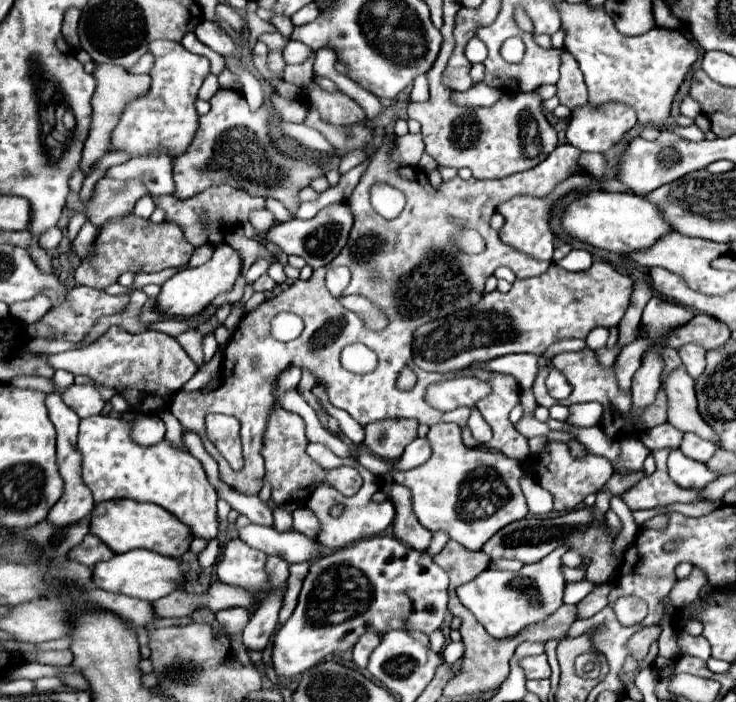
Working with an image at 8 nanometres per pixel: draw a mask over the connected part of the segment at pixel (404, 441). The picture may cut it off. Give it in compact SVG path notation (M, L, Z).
M381 420L365 426L365 446L383 460L399 460L405 446L417 438L417 420Z

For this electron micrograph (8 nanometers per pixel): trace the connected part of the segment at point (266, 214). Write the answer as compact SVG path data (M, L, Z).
M259 210L259 212L251 212L249 222L257 228L259 234L265 234L267 230L271 230L275 226L275 216L269 210Z

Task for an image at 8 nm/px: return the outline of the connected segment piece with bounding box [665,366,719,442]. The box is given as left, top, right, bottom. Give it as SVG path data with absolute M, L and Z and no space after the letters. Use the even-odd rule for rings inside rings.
M677 368L665 382L665 392L669 398L669 424L679 428L681 432L699 434L705 440L719 442L715 430L699 416L697 396L695 396L695 380L687 376L685 368Z

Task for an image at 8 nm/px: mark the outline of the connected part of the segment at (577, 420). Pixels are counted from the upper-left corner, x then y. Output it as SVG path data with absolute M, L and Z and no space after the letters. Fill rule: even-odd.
M583 402L569 406L569 418L565 422L575 424L577 428L589 428L597 426L601 416L603 416L603 406L599 402Z

